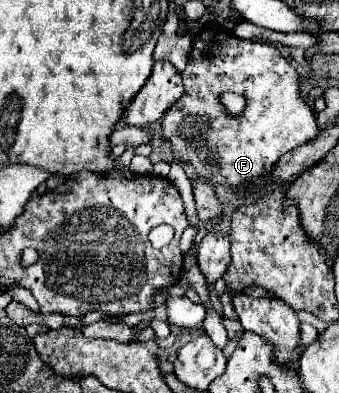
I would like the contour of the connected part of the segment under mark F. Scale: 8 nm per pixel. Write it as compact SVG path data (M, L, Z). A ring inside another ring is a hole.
M205 29L193 35L193 51L183 71L185 93L165 113L163 135L173 145L173 155L185 159L187 165L201 175L201 167L209 167L211 181L229 187L237 197L271 185L271 167L281 155L311 141L319 127L307 101L299 95L299 79L291 63L277 53L275 45L243 41L229 31ZM233 91L247 99L241 117L227 117L219 103L221 93Z

